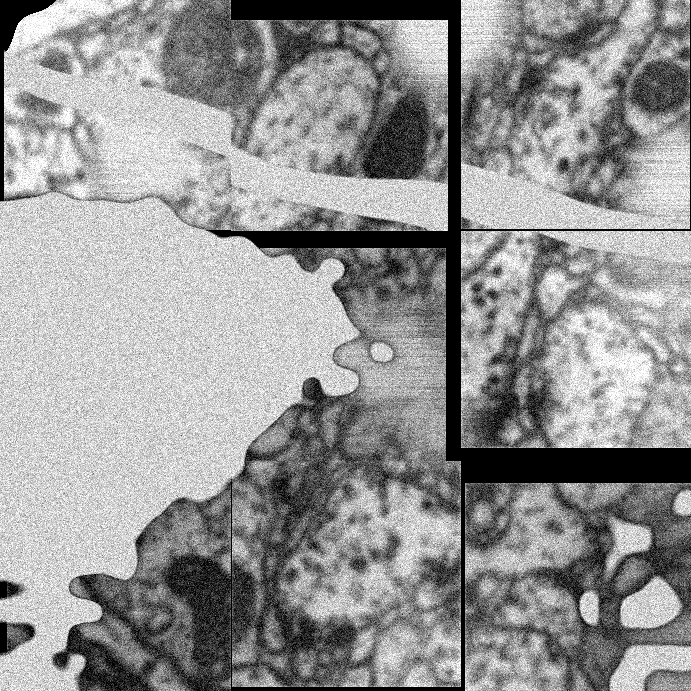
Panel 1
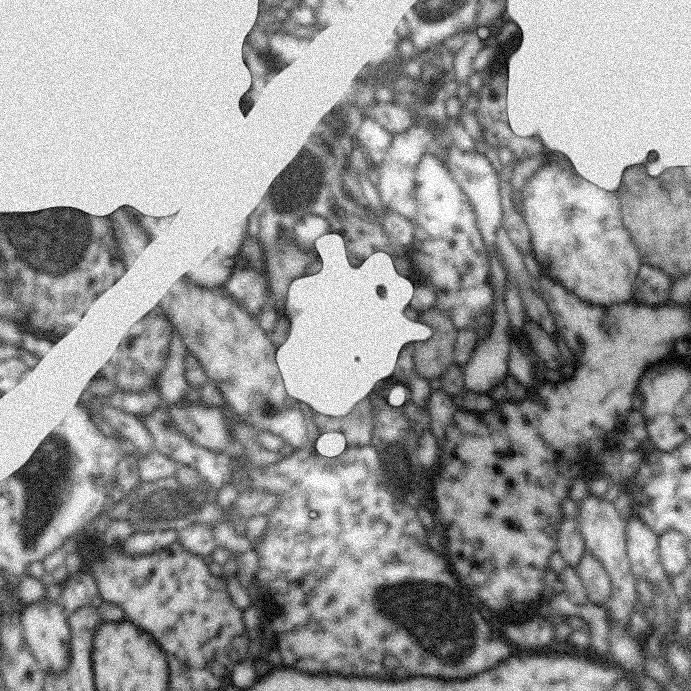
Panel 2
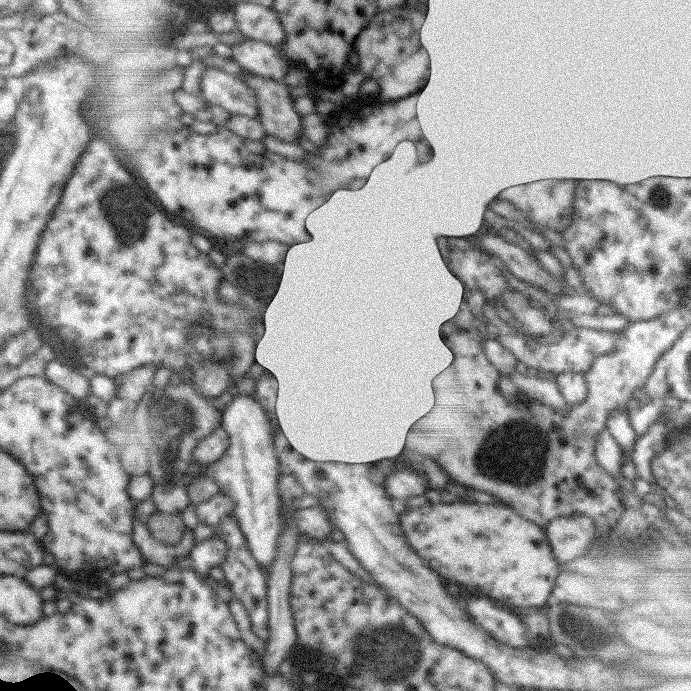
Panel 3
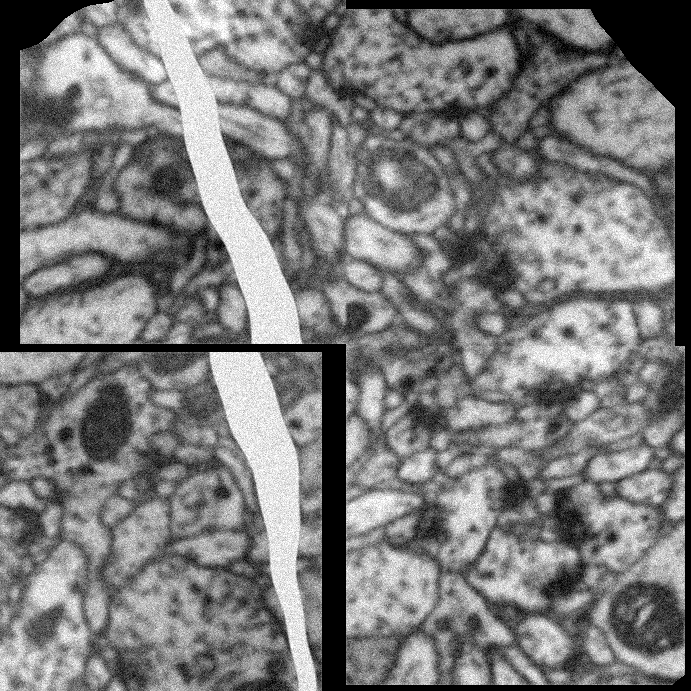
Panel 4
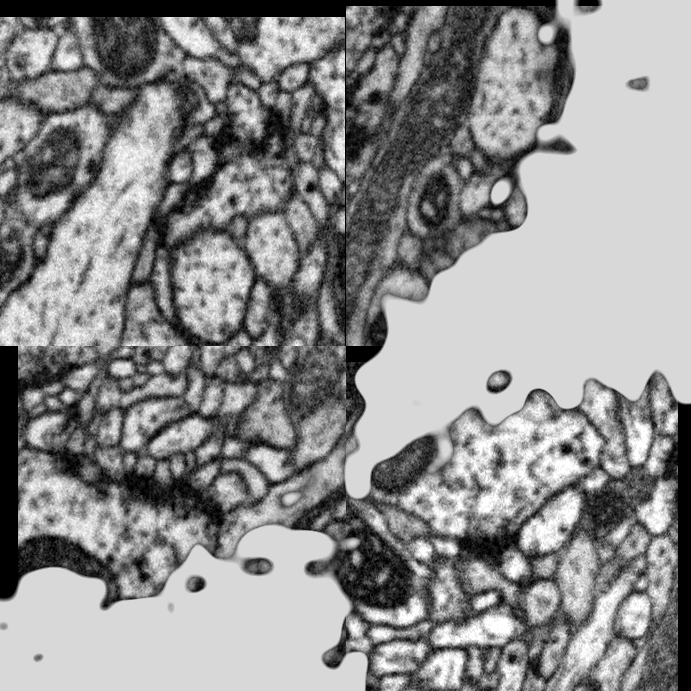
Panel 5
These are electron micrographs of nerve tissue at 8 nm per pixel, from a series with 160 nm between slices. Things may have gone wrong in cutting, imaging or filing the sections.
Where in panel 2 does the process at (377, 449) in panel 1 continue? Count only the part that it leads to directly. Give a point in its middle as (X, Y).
(433, 351)

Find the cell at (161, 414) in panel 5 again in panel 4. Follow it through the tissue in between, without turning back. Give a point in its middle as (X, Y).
(616, 467)

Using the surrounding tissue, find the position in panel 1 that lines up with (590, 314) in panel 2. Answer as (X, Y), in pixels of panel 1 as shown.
(547, 495)

